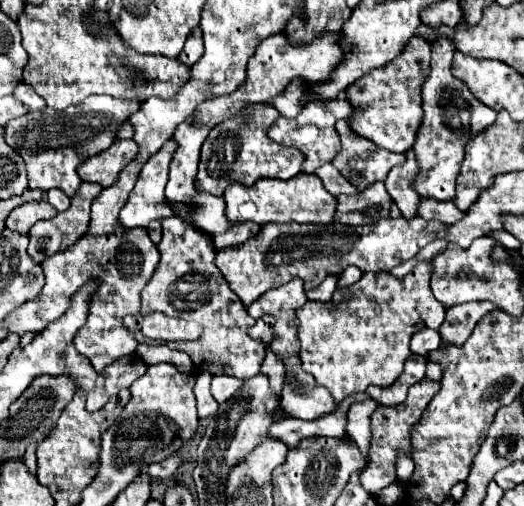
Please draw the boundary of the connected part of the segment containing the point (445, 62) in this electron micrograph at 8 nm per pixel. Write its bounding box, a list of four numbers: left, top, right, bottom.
[413,39,497,201]

